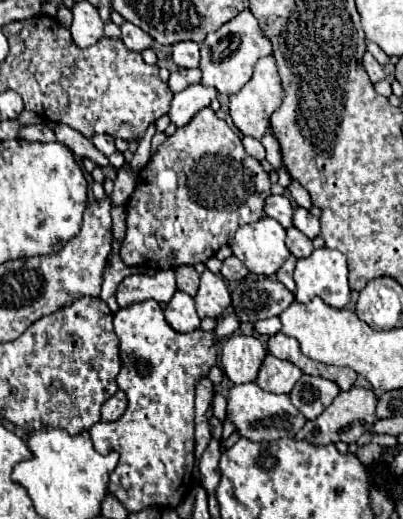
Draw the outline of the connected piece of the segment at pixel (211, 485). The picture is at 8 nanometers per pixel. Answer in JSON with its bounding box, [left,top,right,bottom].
[199,438,221,496]

